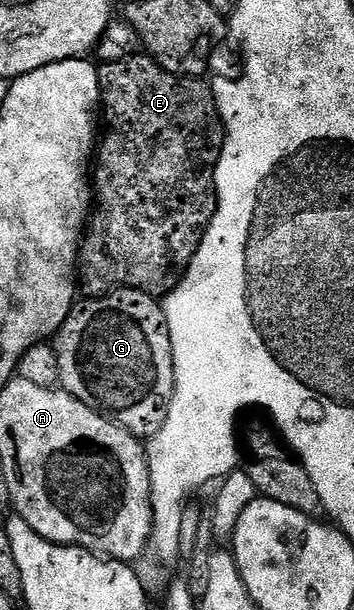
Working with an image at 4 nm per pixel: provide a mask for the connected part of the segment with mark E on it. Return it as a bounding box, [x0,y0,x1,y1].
[79,52,225,298]

